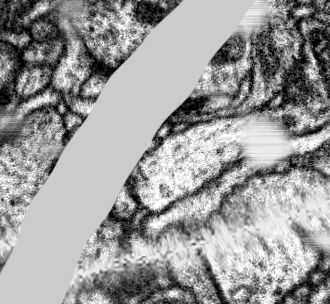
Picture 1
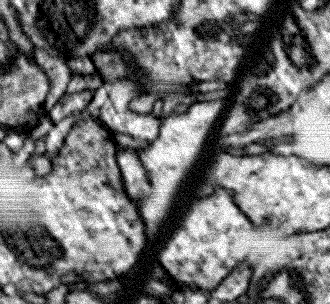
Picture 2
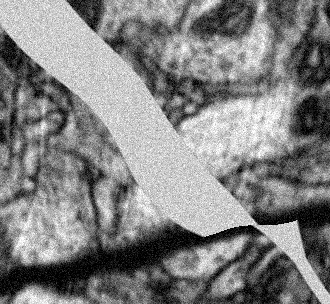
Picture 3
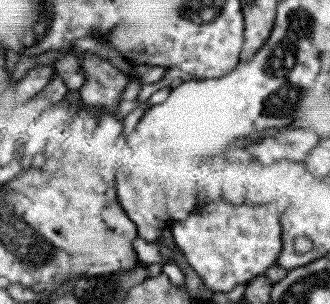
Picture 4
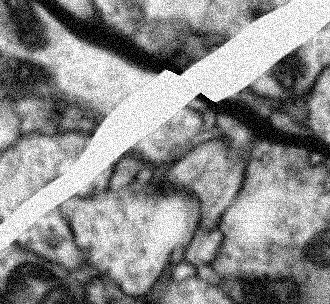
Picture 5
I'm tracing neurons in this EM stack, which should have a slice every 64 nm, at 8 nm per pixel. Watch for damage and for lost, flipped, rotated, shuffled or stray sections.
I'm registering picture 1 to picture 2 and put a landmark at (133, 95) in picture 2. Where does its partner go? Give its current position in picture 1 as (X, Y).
(86, 76)

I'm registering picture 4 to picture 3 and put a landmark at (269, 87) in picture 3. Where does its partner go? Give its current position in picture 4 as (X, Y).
(234, 80)

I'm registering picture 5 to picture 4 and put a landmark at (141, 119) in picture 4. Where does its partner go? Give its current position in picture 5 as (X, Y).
(200, 114)

